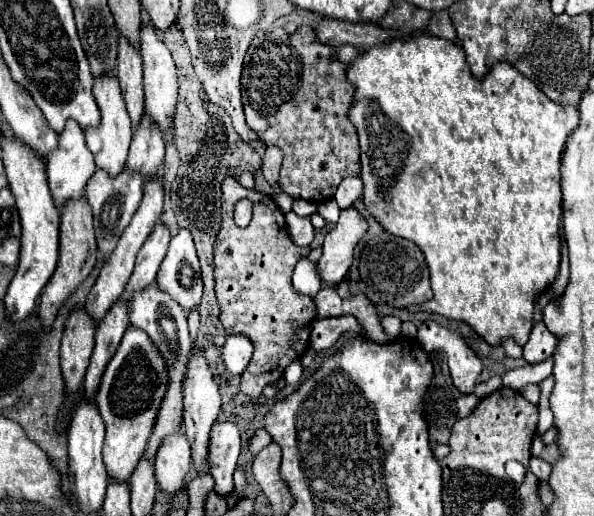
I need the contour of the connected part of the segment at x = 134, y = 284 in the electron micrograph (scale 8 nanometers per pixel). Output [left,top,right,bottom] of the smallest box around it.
[124,222,170,298]

